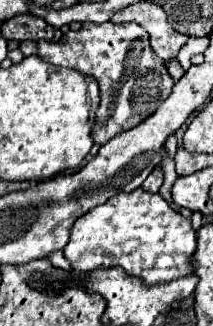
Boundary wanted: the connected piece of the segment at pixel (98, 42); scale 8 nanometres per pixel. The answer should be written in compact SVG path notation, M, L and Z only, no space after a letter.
M83 23L79 31L69 31L61 41L39 41L39 57L51 65L69 67L99 83L99 107L91 131L93 143L105 145L117 133L133 129L169 97L173 79L163 59L149 45L149 35L137 23Z

